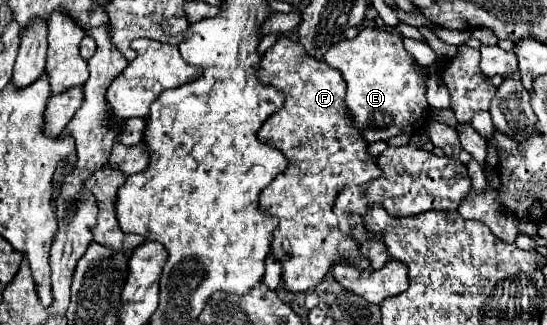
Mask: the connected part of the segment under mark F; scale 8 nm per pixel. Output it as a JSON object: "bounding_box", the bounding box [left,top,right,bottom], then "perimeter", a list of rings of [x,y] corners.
{"bounding_box":[259,36,381,292],"perimeter":[[[281,36],[263,56],[259,78],[263,84],[271,84],[285,92],[285,106],[281,112],[273,114],[259,130],[259,140],[275,146],[289,158],[289,168],[273,178],[273,182],[261,192],[261,210],[279,218],[279,226],[273,232],[271,252],[283,264],[283,284],[289,292],[307,292],[315,288],[327,274],[329,266],[337,260],[357,258],[359,244],[351,236],[345,236],[339,230],[337,218],[333,214],[333,204],[337,194],[347,184],[365,184],[381,176],[381,168],[377,168],[375,158],[369,154],[367,140],[361,140],[361,130],[353,124],[353,116],[345,108],[345,80],[343,76],[327,68],[323,60],[313,60],[305,56],[305,48],[295,38]]]}

